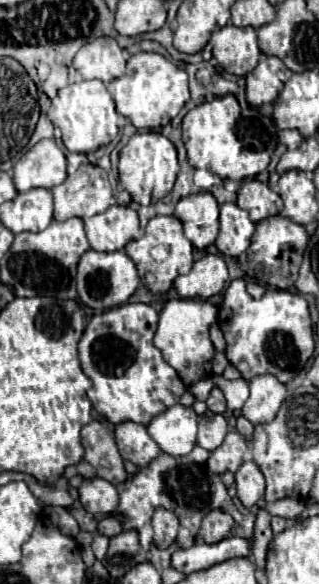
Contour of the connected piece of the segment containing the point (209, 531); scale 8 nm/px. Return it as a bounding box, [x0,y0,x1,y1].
[201,509,235,543]

